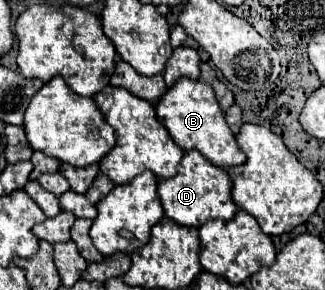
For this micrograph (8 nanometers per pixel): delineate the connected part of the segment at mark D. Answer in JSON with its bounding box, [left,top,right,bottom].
[158,149,238,227]

